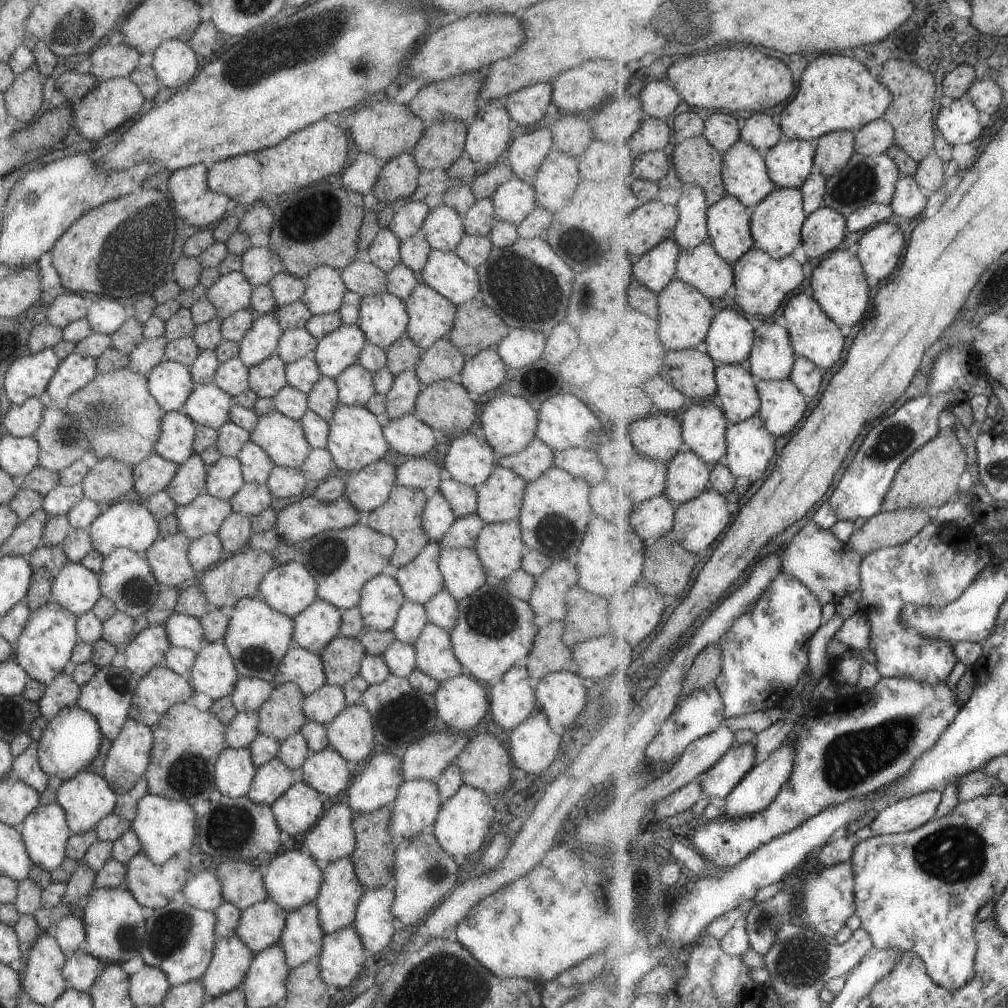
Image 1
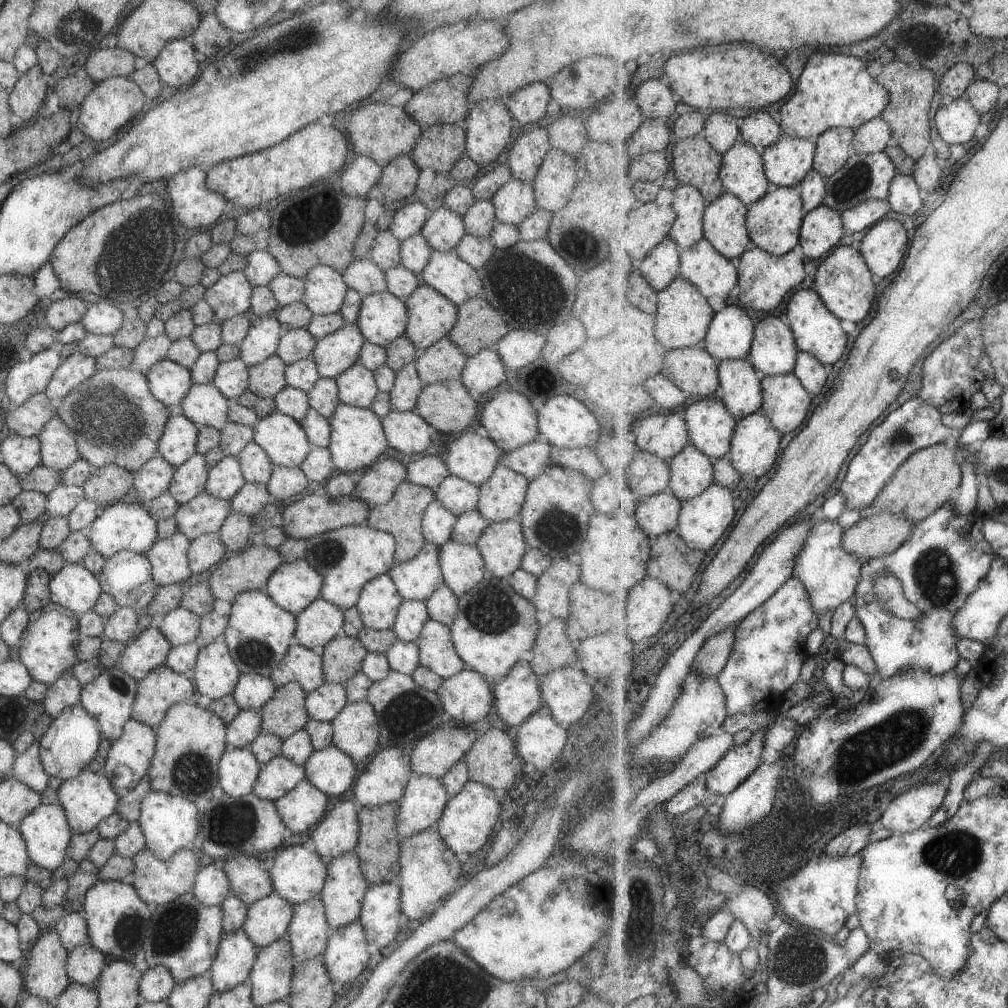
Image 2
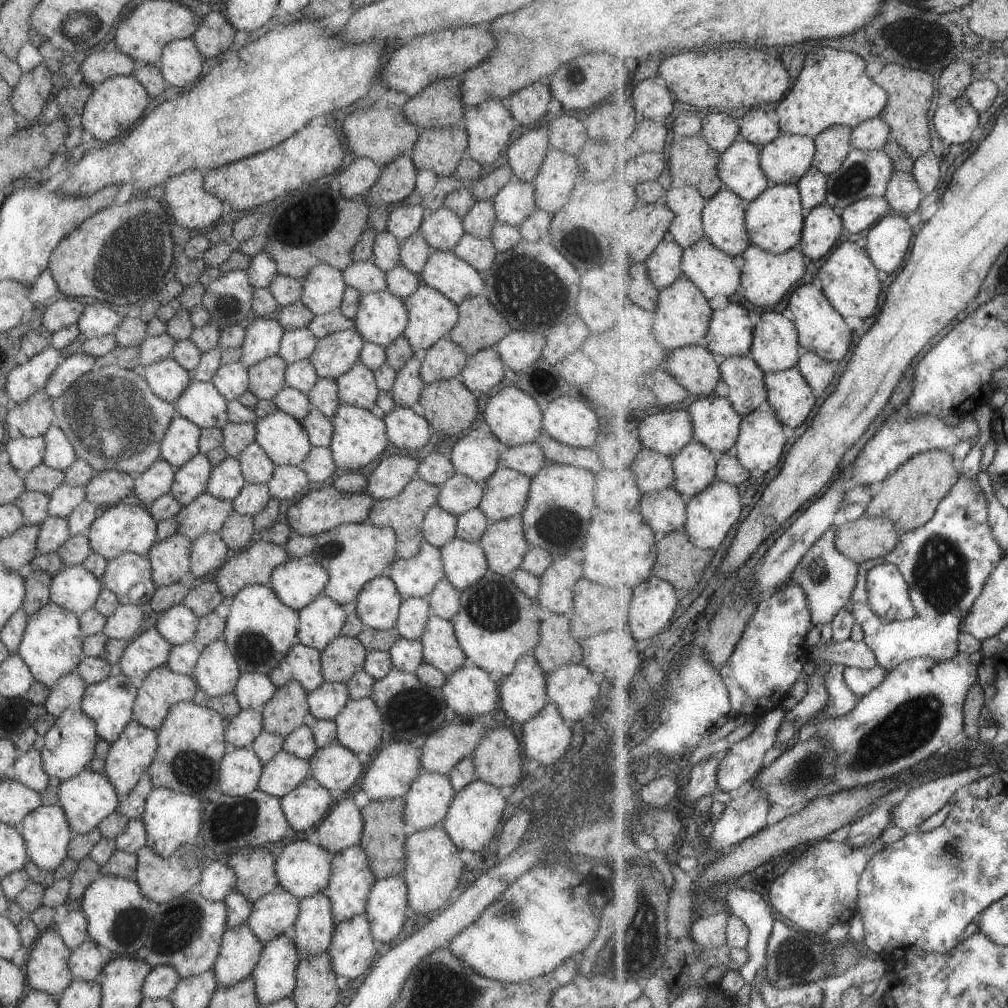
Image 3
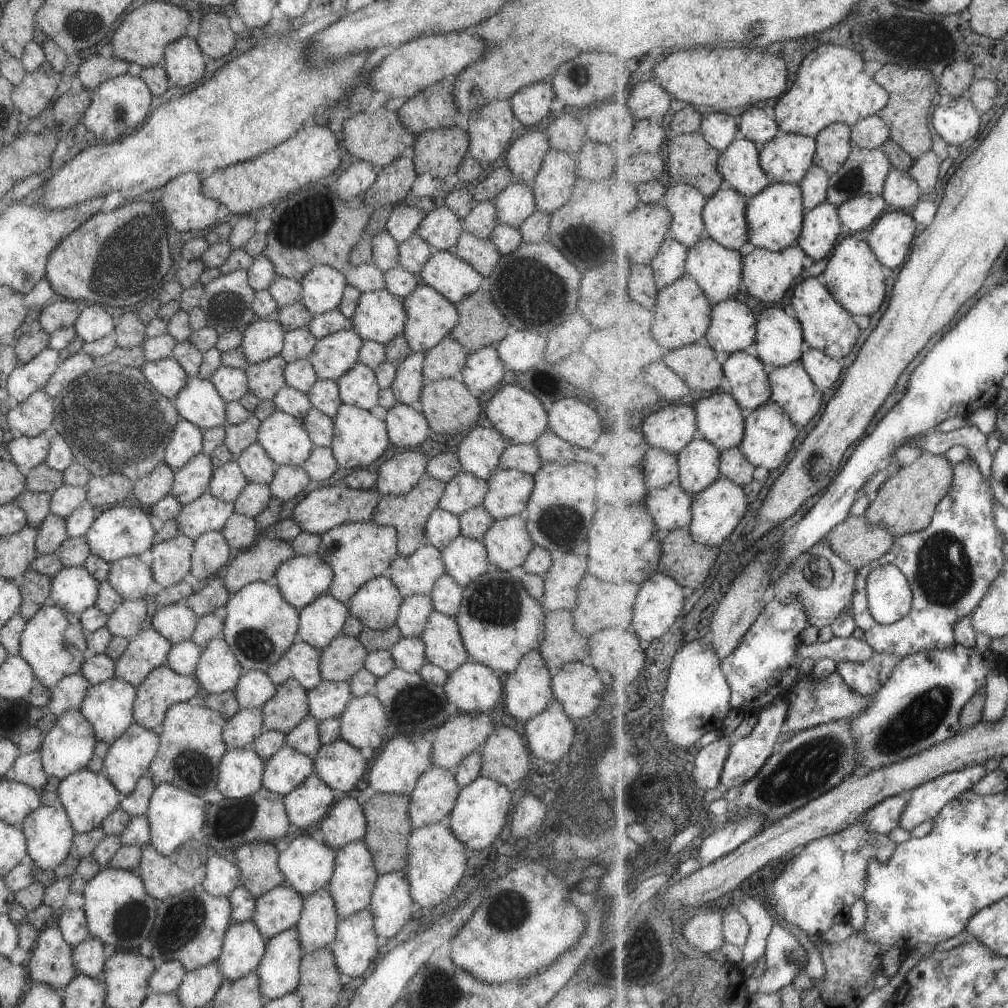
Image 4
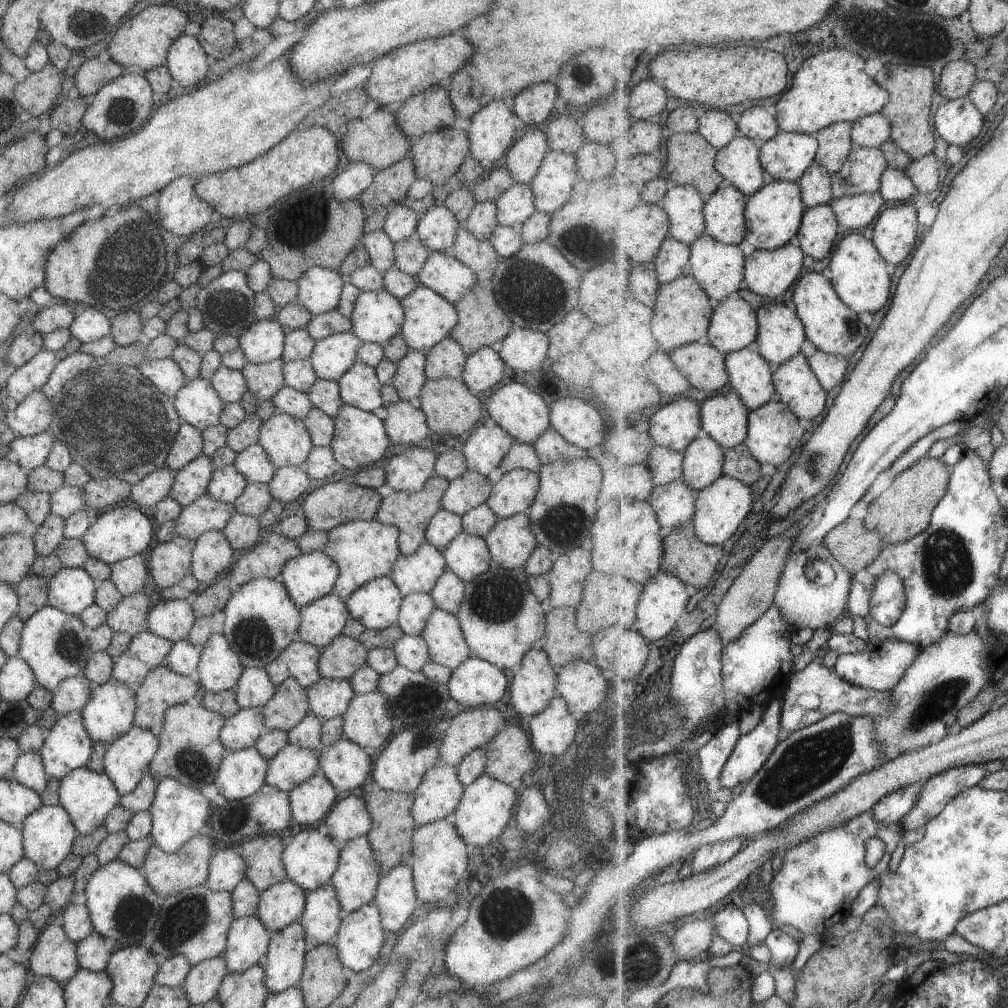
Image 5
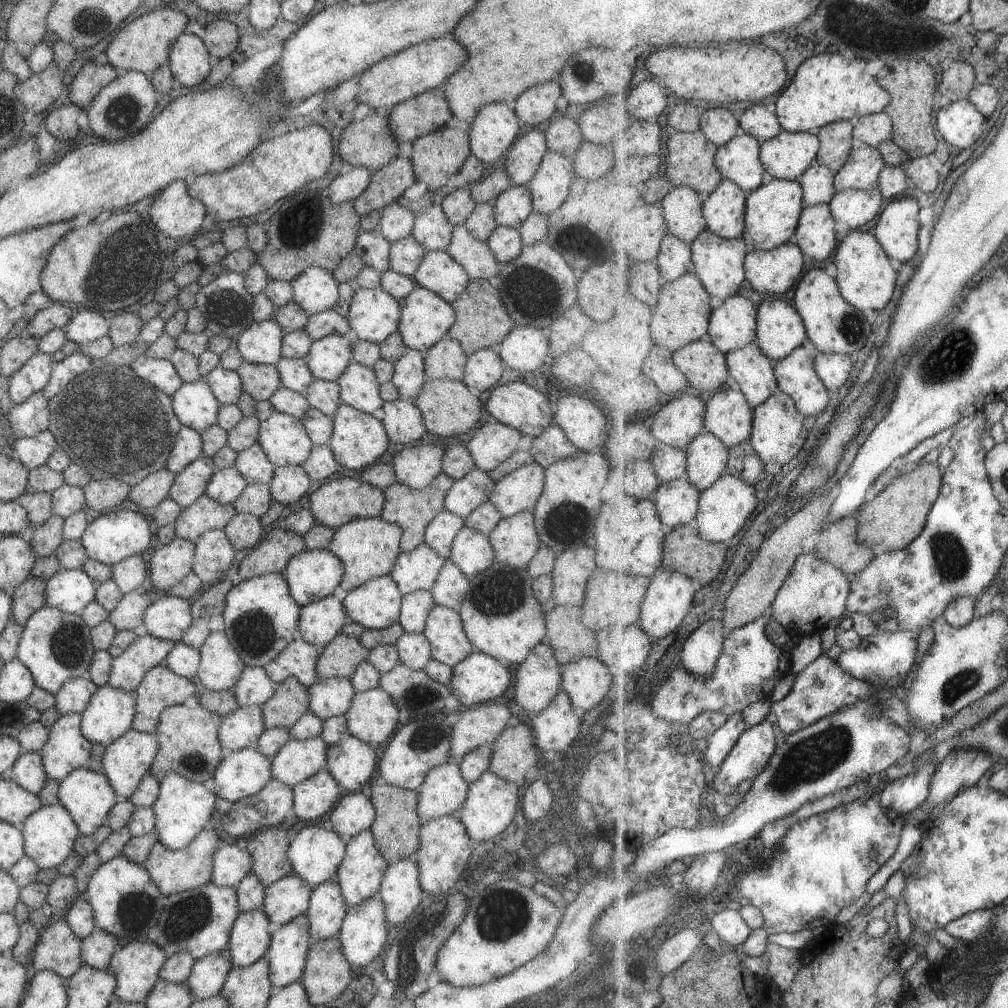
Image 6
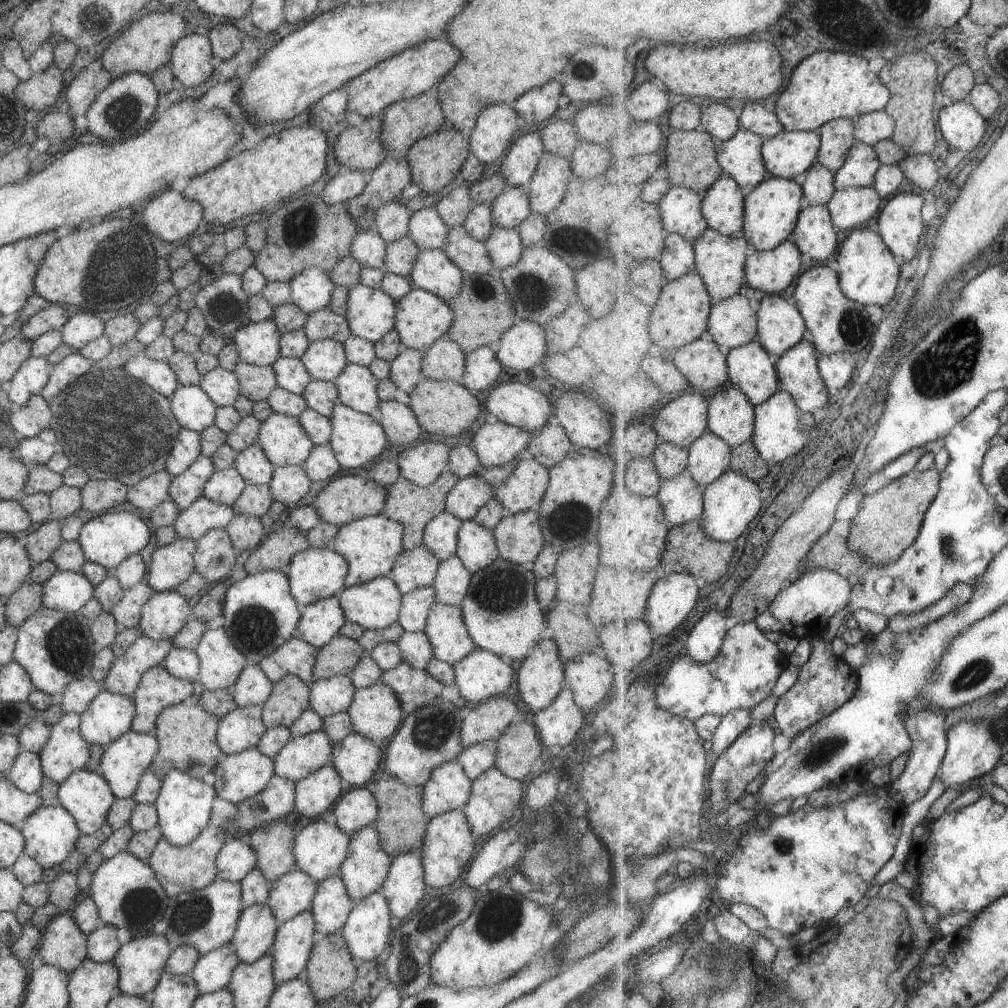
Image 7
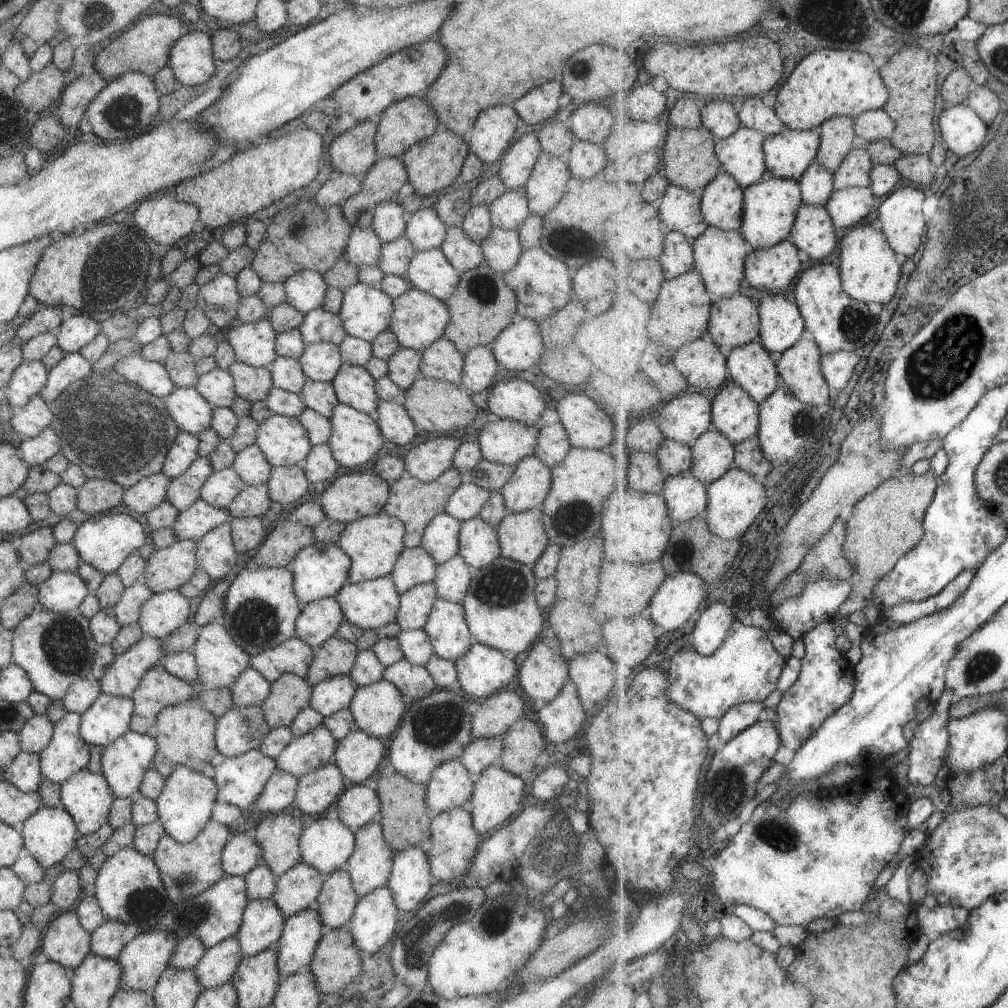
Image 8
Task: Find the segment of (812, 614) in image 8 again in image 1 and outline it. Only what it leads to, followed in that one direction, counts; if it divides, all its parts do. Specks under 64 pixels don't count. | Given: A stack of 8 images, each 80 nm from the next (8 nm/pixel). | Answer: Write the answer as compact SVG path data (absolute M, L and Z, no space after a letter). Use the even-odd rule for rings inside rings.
M810 520L789 543L783 557L782 570L806 584L821 606L836 606L846 596L853 596L856 590L861 590L860 566L864 557L857 551L849 550L847 544L839 540L833 530Z

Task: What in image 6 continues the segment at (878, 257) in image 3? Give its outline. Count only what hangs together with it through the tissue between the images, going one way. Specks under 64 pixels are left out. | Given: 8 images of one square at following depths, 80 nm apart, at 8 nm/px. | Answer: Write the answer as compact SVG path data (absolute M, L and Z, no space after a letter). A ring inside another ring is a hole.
M902 197L893 199L879 215L874 235L897 265L913 260L917 254L922 206L922 199Z

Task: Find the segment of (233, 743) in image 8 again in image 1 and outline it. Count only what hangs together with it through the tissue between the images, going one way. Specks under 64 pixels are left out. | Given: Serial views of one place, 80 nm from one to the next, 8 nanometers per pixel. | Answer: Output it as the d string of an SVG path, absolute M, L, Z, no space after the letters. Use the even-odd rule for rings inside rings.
M241 711L225 725L224 744L234 749L247 749L258 735L256 711Z

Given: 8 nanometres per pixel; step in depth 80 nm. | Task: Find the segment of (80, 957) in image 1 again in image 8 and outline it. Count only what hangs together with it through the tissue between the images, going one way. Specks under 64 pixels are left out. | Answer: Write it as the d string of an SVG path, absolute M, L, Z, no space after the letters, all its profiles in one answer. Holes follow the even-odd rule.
M104 920L90 932L90 952L100 957L115 959L125 946L121 939L125 925L118 920Z

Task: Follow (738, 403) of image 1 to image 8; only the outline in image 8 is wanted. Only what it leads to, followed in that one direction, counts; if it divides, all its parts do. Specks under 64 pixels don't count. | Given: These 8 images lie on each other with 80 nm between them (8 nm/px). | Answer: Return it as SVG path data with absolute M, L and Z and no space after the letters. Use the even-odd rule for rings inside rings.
M760 339L738 346L730 351L729 372L738 385L741 385L759 404L767 400L781 385L777 363L771 358L771 351L765 348Z

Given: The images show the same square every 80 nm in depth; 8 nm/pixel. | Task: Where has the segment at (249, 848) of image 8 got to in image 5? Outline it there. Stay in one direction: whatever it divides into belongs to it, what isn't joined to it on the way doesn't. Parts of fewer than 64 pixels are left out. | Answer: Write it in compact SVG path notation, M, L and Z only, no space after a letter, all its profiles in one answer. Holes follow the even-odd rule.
M219 847L211 855L204 885L212 891L229 891L244 879L245 861L233 847Z

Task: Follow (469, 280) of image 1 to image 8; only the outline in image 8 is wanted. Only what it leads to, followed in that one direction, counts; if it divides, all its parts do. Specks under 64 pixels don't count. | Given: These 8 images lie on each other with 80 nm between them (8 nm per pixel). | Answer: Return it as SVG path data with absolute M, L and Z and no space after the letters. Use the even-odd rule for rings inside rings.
M437 248L415 251L405 267L403 278L409 286L442 301L453 292L459 275Z

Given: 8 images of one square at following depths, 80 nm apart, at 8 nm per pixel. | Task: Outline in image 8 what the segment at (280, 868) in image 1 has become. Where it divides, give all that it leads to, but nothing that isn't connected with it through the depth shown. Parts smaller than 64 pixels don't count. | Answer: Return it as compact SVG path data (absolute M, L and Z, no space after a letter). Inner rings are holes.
M318 816L305 826L298 838L299 862L327 876L342 868L354 849L354 832L339 819Z

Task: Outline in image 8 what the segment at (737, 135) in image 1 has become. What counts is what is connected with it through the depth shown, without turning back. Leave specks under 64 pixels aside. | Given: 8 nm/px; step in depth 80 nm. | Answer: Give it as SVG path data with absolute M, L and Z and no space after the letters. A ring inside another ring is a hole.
M725 99L710 100L701 107L702 124L718 139L724 139L742 127L733 104Z

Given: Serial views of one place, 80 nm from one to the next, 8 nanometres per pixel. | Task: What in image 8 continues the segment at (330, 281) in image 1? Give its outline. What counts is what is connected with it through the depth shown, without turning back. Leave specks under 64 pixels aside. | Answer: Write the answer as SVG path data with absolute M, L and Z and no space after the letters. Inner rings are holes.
M309 269L288 276L282 285L285 291L284 301L302 313L319 307L327 290L322 276Z

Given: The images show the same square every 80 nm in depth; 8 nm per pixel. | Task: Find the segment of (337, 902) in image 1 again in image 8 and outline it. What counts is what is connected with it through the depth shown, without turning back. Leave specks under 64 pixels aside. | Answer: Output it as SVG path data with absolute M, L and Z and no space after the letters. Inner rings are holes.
M376 818L354 832L354 849L342 868L347 871L352 889L359 897L385 884L395 855L396 852L385 842L381 825Z

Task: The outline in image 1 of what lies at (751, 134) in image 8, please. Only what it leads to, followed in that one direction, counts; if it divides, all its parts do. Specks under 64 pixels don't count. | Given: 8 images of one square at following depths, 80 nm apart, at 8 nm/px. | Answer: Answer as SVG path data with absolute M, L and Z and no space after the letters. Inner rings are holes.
M739 139L723 155L724 168L722 176L726 191L729 195L736 196L746 207L753 208L777 189L773 179L769 176L768 164L764 159L764 153L760 149Z

